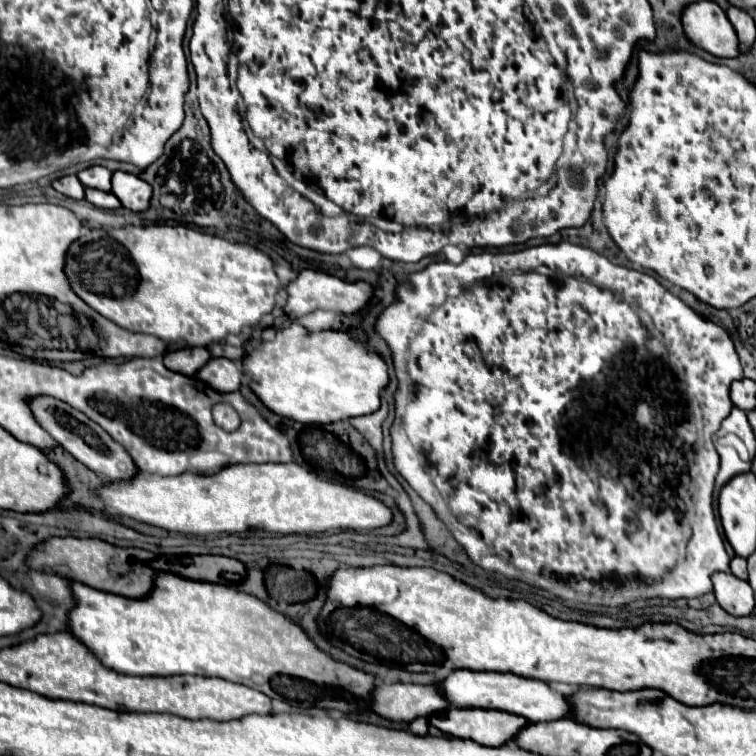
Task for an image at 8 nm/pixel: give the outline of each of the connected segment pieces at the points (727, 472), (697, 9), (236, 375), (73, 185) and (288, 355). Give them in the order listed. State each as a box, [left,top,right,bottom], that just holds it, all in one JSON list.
[[716,451,750,491],[682,1,738,57],[196,359,240,393],[52,175,84,199],[242,323,390,423]]

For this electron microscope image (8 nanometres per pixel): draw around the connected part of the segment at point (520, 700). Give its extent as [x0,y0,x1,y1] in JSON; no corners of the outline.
[440,671,566,723]

